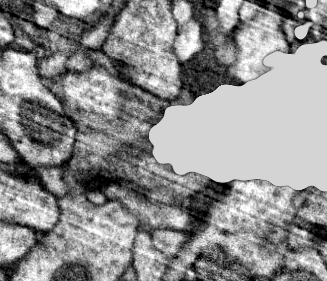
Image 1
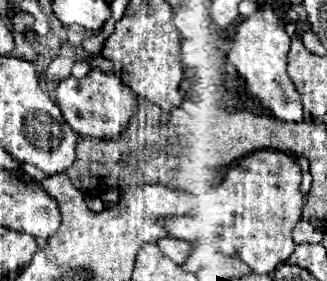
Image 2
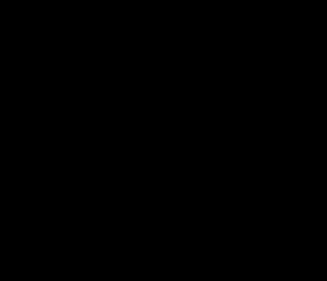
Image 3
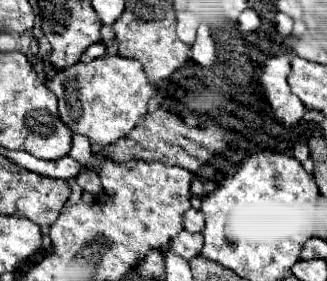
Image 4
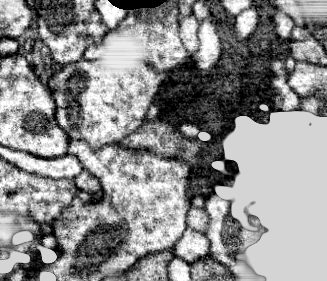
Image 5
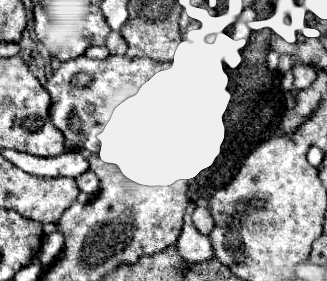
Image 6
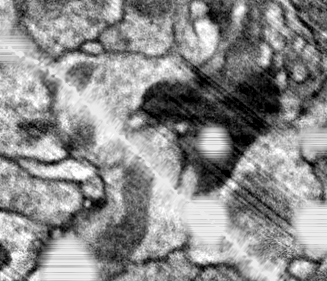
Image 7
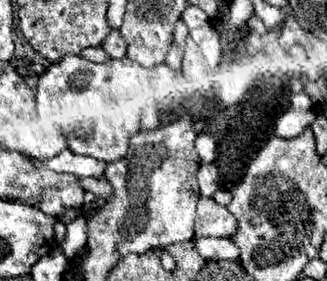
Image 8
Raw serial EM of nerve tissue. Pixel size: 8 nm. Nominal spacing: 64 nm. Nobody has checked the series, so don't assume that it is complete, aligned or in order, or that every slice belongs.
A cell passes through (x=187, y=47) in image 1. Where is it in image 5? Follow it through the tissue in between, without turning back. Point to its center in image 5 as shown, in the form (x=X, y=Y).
(x=207, y=57)

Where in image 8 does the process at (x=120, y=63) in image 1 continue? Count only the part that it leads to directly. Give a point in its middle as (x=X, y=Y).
(x=154, y=3)

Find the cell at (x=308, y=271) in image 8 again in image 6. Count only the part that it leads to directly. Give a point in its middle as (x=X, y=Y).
(x=314, y=275)

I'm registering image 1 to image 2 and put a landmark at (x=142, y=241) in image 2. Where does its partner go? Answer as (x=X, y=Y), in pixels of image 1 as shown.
(x=142, y=233)

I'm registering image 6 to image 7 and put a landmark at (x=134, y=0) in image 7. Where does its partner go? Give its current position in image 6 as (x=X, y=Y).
(x=140, y=5)

